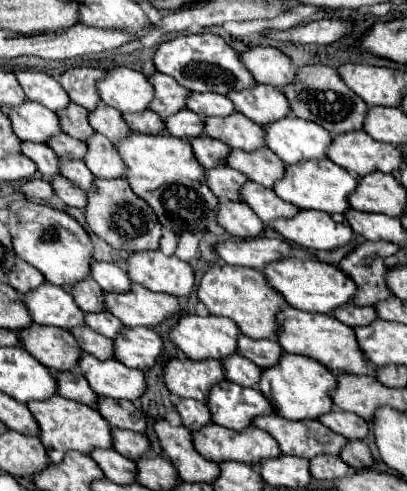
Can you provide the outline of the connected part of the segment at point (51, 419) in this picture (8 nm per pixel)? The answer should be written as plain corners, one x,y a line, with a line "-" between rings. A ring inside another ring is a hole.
54,396
54,400
44,400
44,402
28,402
26,406
34,414
34,418
42,430
42,444
54,464
60,464
64,454
70,450
90,454
94,448
110,450
114,444
112,426
94,408
88,408
74,400
66,400
62,396

